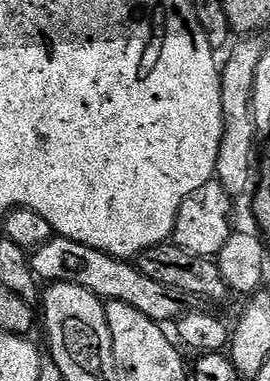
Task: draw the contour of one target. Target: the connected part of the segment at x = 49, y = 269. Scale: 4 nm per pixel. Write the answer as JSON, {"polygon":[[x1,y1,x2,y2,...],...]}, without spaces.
{"polygon":[[54,235,43,247,32,250,29,266,42,282,66,281,91,291,106,303,111,301,131,303,135,311,143,311,143,315,158,323,176,322,187,312,186,294,180,293,178,289,163,287,163,283,155,283,155,279,143,275,136,264,121,261,118,257,112,257,103,251,95,251,95,247,75,243,66,237]]}

